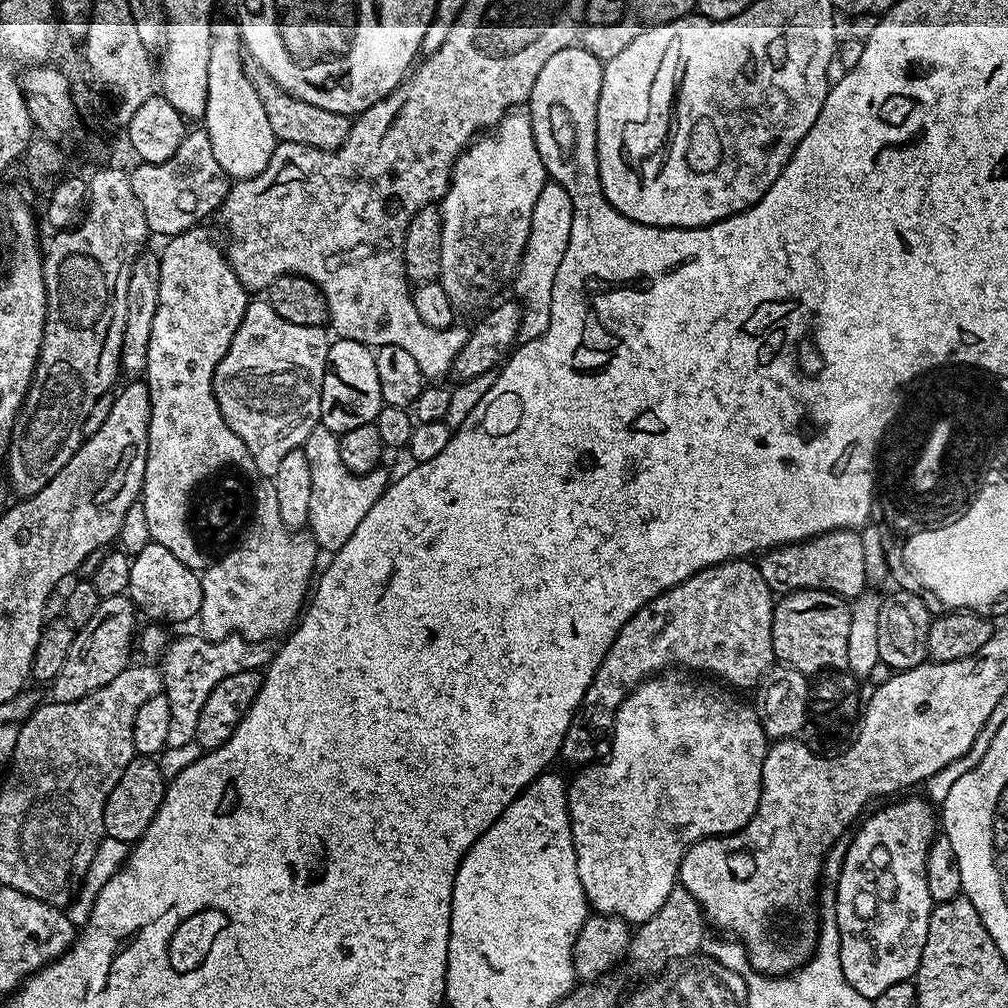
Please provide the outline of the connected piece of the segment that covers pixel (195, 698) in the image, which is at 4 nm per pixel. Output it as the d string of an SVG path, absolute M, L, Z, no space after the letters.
M202 634L195 635L180 636L177 640L175 637L162 653L162 694L170 702L170 731L166 737L169 748L195 741L198 714L202 714L202 705L210 698L210 690L214 690L222 678L230 678L230 674L242 670L263 670L274 655L273 645L267 640L244 640L237 635L225 640L208 640Z

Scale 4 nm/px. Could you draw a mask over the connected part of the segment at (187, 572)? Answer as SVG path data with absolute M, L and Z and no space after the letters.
M152 542L148 544L146 550L141 555L133 557L127 593L129 599L134 604L142 608L143 606L145 607L145 610L143 608L142 612L143 615L145 612L148 616L147 619L160 624L167 624L166 622L186 622L190 619L193 621L201 610L202 588L197 571L184 566L182 562L178 561L178 558L174 557L174 554L171 554L166 546L162 546L160 543Z

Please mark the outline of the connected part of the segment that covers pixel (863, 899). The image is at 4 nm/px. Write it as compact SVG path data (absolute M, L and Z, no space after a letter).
M912 796L909 800L899 800L885 803L888 804L885 808L874 813L868 821L865 819L851 833L852 841L847 841L840 875L834 880L834 911L840 935L842 974L846 974L846 982L850 982L850 986L854 986L858 994L873 1002L884 991L890 990L890 986L898 986L898 982L906 982L915 977L922 950L926 946L930 914L934 907L930 886L926 882L926 862L932 841L938 835L938 812L924 798L919 800Z

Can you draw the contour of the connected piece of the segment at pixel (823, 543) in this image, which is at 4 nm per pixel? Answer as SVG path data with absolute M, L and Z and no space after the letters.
M850 528L823 532L821 536L801 540L799 544L770 548L759 557L758 567L762 582L766 582L766 586L770 586L776 594L797 592L803 588L821 588L845 598L855 598L866 591L867 584L864 583L870 580L866 574L860 532Z

